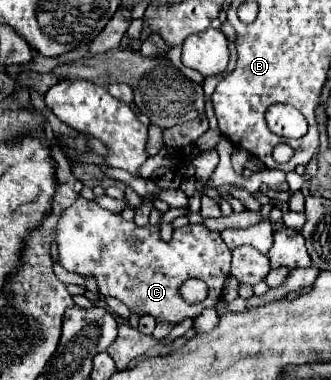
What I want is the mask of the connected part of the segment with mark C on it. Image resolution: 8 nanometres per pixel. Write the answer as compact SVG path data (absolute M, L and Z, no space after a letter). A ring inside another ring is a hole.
M79 197L59 219L55 243L59 245L59 263L73 273L93 277L97 281L97 287L103 297L117 297L123 301L133 313L139 317L151 315L157 323L181 323L183 319L195 319L203 309L213 307L221 301L225 279L229 277L229 265L231 265L231 249L221 239L221 233L209 231L205 225L185 225L181 229L173 231L173 239L165 243L159 235L159 225L147 223L145 227L137 227L133 221L125 221L119 213L111 213L97 203L91 203L83 197ZM187 279L203 279L209 287L209 295L201 303L185 303L179 295L179 287Z

